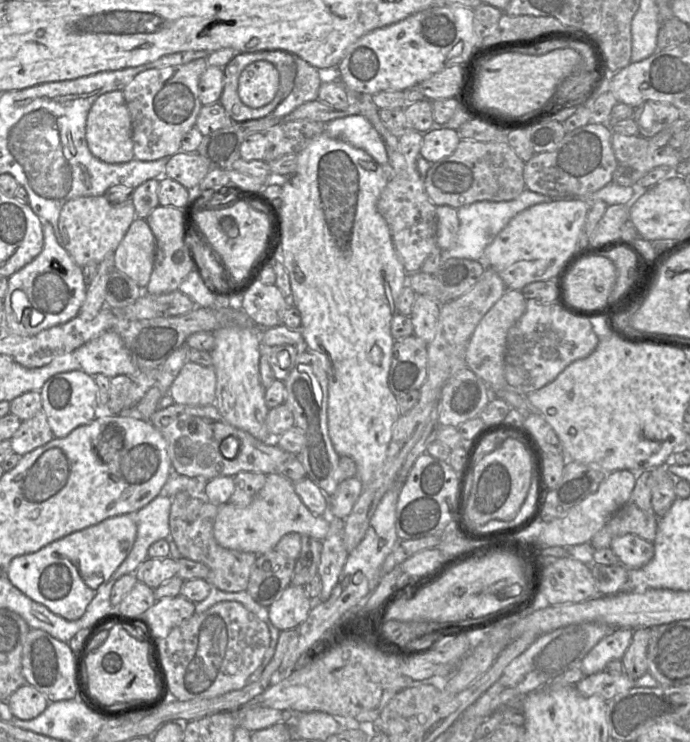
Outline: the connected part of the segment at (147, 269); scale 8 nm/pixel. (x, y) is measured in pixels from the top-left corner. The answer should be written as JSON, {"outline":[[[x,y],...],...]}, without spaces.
{"outline":[[[135,217],[113,253],[113,268],[145,289],[153,269],[155,238],[143,218]]]}

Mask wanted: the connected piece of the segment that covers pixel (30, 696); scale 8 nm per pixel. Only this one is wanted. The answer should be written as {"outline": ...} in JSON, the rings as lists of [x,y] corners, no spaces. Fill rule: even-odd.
{"outline":[[[24,684],[7,699],[14,718],[32,720],[42,714],[50,703],[47,697],[35,687]]]}

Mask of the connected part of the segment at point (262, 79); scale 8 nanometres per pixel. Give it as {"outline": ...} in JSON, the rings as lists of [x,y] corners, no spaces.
{"outline":[[[255,61],[247,65],[238,80],[238,95],[249,108],[262,108],[275,97],[280,76],[275,66],[268,61]]]}

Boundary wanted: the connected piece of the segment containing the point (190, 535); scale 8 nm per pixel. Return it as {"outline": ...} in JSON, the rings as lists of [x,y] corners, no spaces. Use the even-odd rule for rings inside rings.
{"outline":[[[179,492],[171,497],[171,509],[169,516],[170,538],[175,542],[182,558],[201,562],[209,568],[209,576],[206,581],[211,586],[224,592],[246,591],[252,565],[257,555],[249,552],[240,552],[221,547],[213,535],[213,525],[221,505],[215,505],[205,501],[198,518],[190,523],[186,521],[186,506],[191,496],[186,492]]]}

